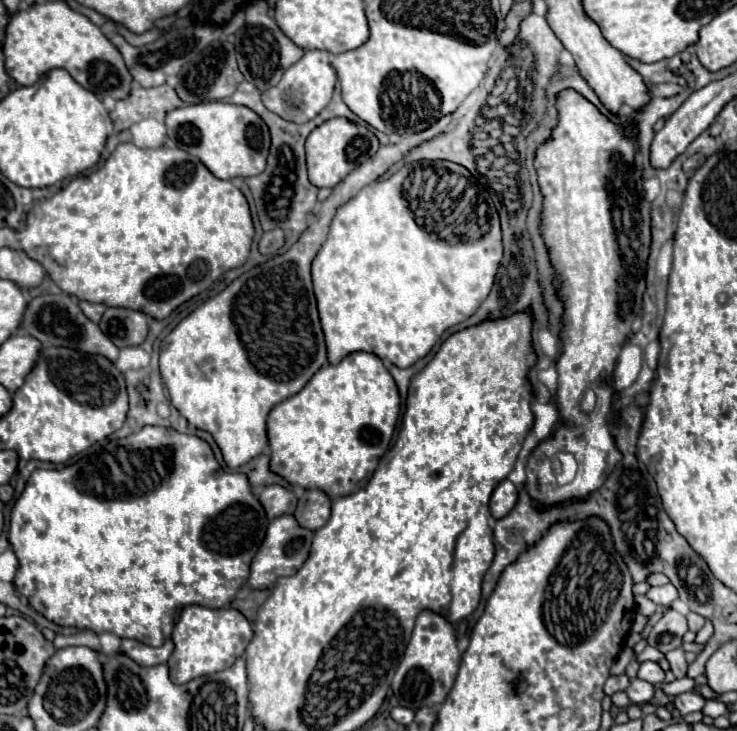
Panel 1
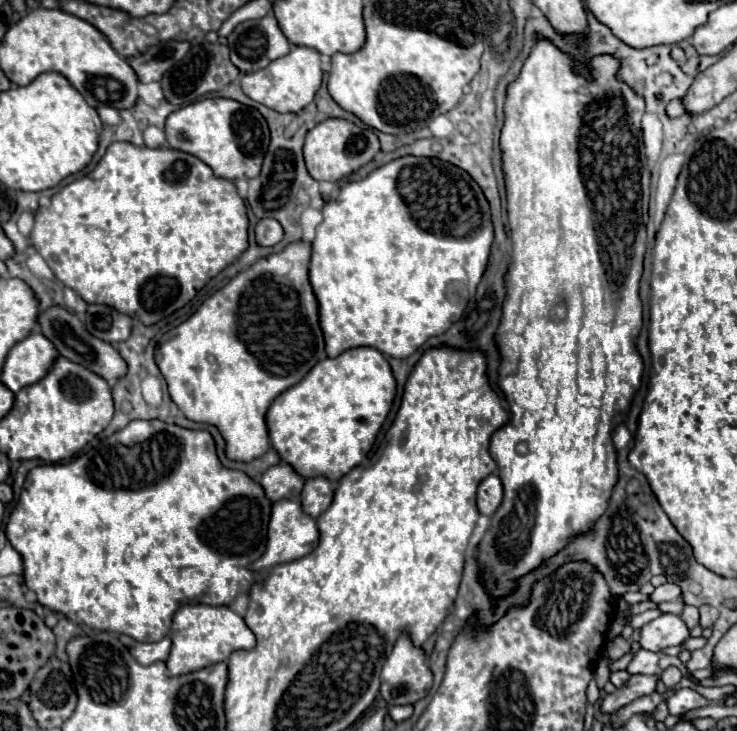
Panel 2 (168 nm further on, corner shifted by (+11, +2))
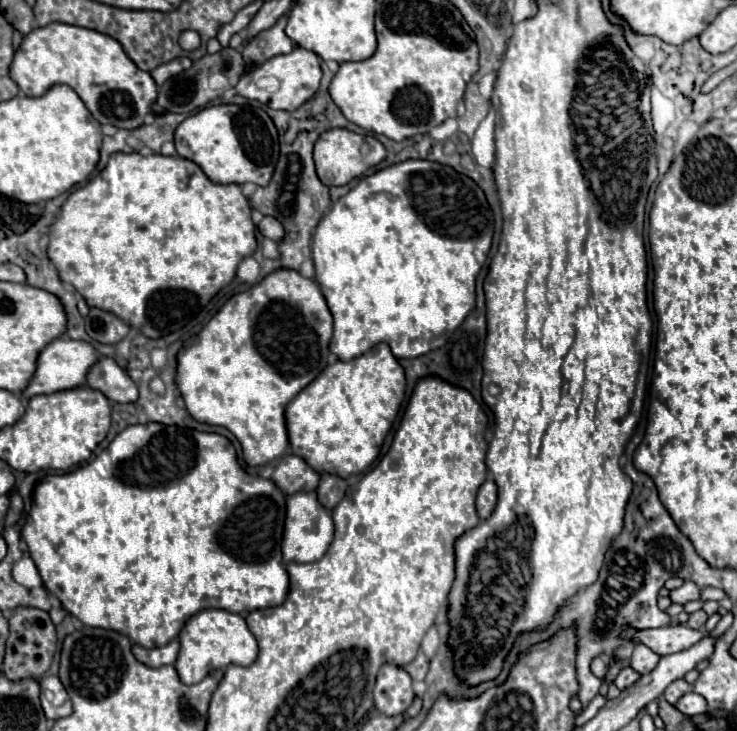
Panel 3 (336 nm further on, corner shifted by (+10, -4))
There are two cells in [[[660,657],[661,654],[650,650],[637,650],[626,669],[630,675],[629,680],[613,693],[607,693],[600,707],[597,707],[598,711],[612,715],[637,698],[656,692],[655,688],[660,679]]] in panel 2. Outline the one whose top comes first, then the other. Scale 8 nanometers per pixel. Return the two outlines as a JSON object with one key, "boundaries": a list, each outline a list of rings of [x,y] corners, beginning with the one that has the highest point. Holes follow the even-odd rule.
{"boundaries":[[[[639,649],[631,658],[627,666],[629,675],[651,675],[660,673],[659,660],[661,654],[650,652],[650,650]]],[[[660,673],[651,675],[630,675],[629,680],[614,690],[613,693],[607,693],[600,703],[598,711],[603,714],[614,714],[621,707],[626,706],[637,698],[648,696],[656,692],[656,686],[660,679]]]]}

